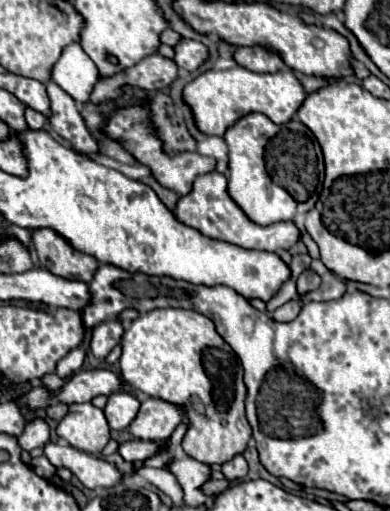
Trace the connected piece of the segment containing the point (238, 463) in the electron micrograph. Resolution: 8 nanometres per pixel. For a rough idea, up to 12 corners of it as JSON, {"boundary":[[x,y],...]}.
{"boundary":[[238,454],[226,464],[222,472],[230,482],[248,474],[244,456]]}

